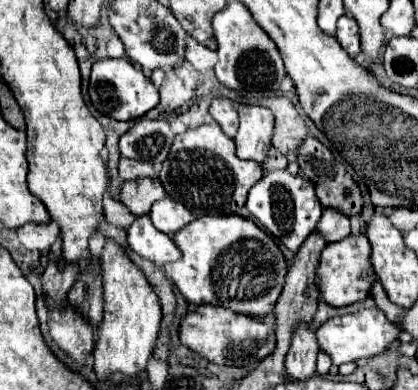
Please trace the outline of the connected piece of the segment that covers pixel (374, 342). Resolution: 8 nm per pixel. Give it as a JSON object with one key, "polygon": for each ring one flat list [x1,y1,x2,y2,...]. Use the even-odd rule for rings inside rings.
{"polygon":[[368,308,362,312,334,316,334,318,326,320,316,330,316,340,318,340,320,350,330,356,332,364,340,366,344,362,358,362,358,360,384,352,388,346,398,342,400,332,402,332,402,328,398,324,392,324,378,308]]}

